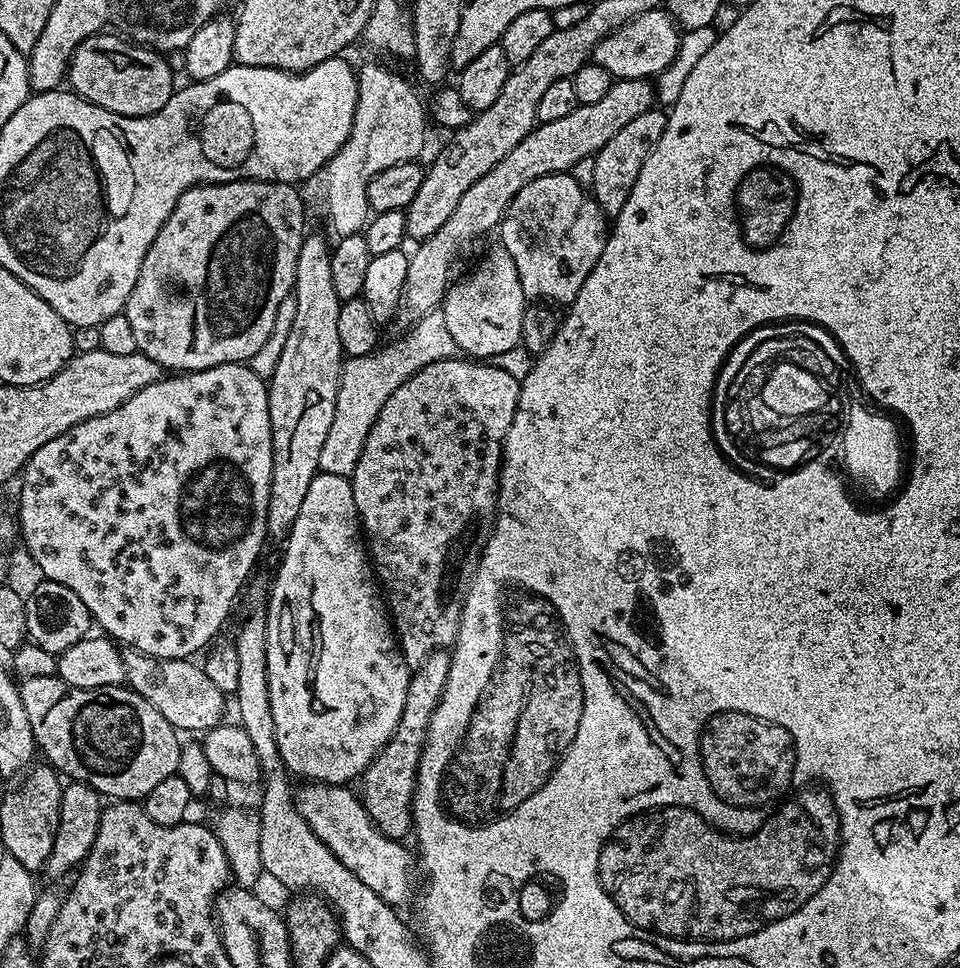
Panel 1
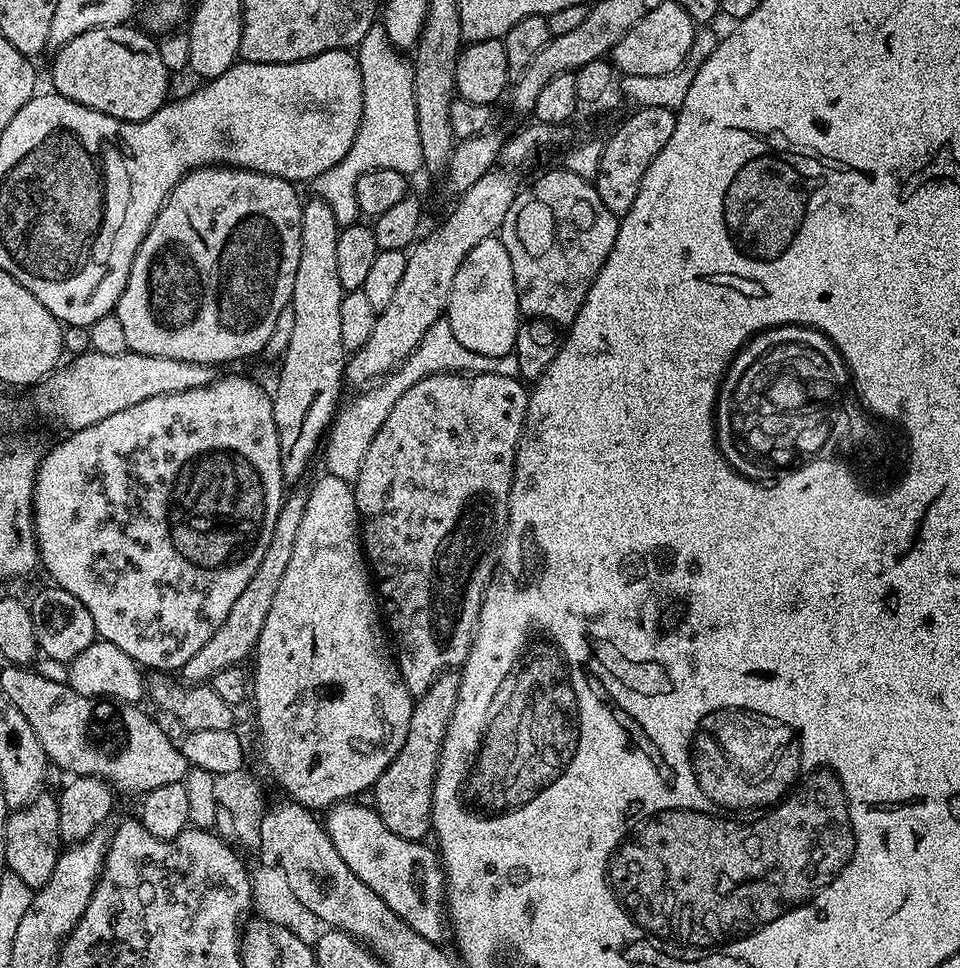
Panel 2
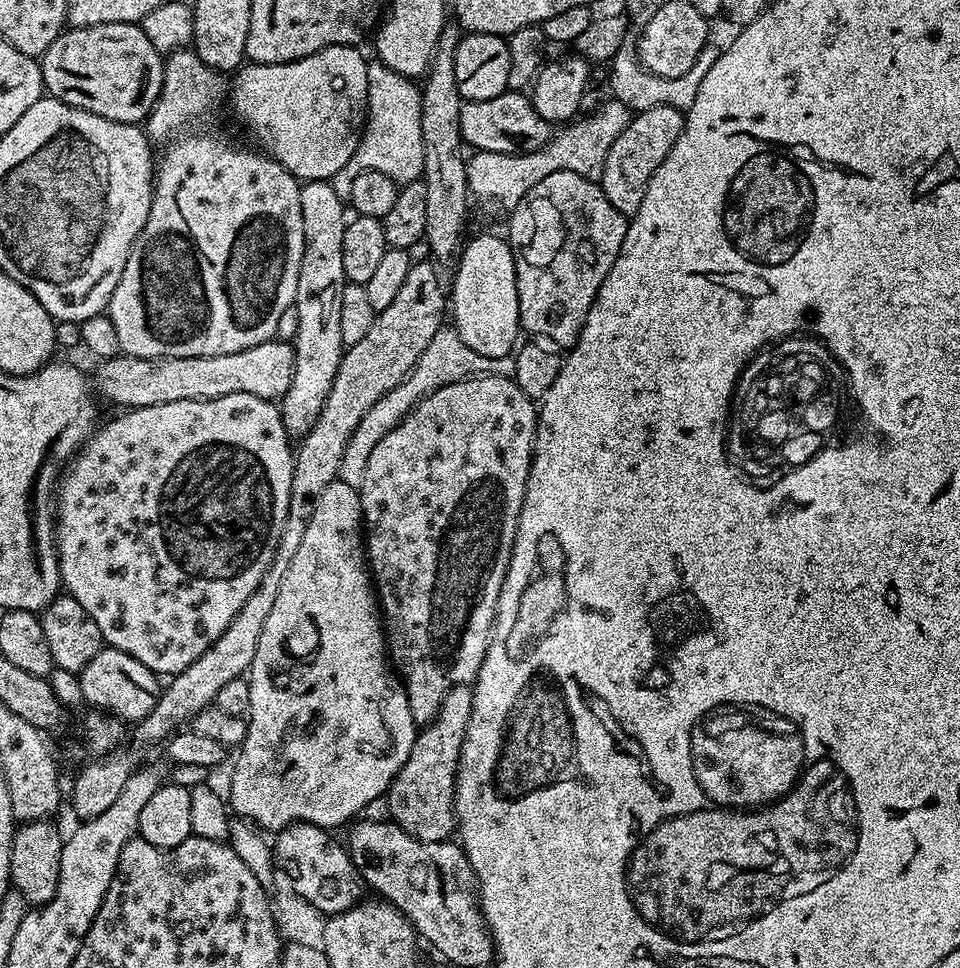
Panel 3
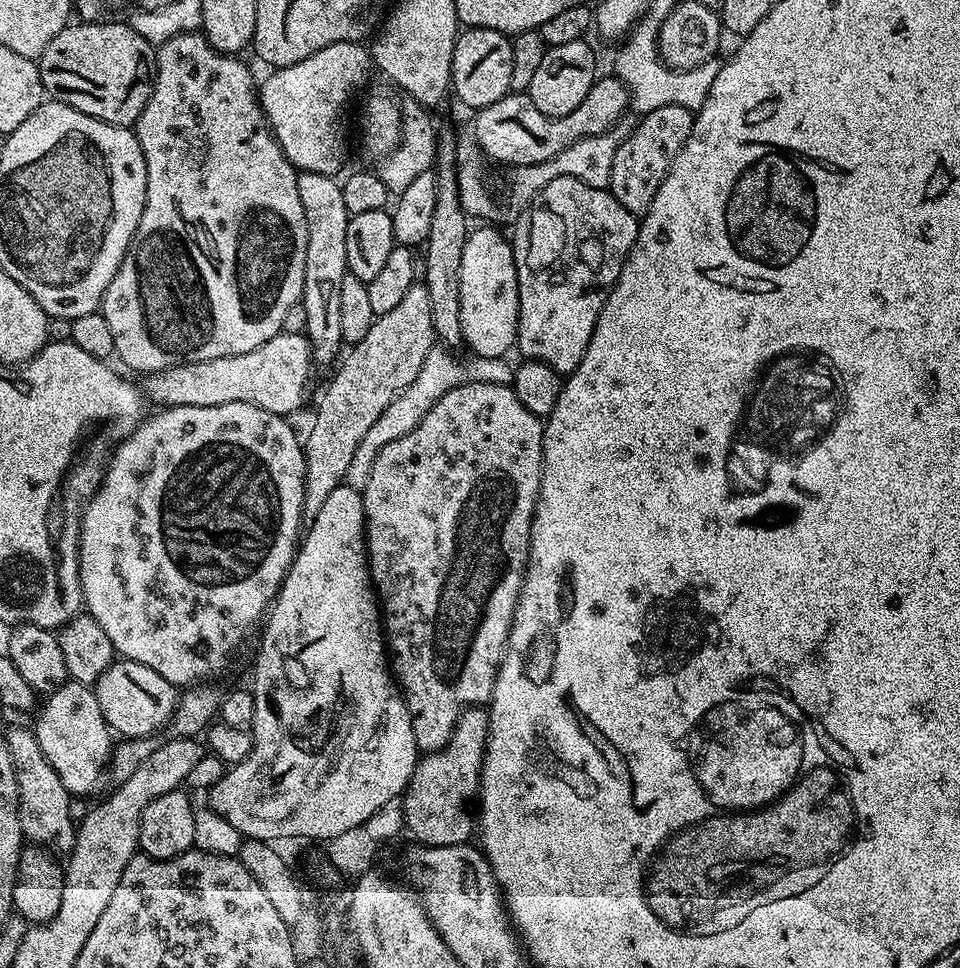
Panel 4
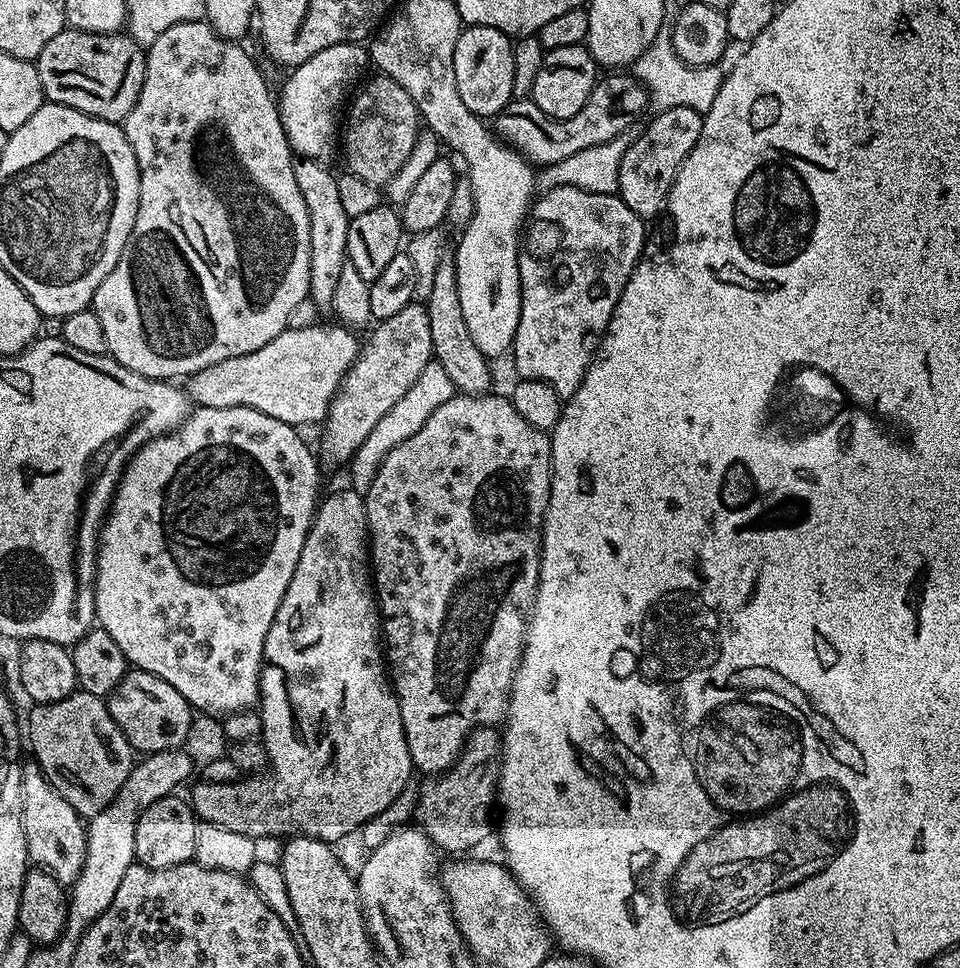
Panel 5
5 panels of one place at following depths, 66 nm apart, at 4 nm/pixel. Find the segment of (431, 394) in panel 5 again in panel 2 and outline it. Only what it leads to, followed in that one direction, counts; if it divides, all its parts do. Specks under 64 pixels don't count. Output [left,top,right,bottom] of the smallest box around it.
[322,318,520,482]

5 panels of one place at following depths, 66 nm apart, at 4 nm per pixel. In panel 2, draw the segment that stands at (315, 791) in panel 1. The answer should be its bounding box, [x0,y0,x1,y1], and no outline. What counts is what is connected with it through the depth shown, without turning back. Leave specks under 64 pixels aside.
[322,802,450,945]

